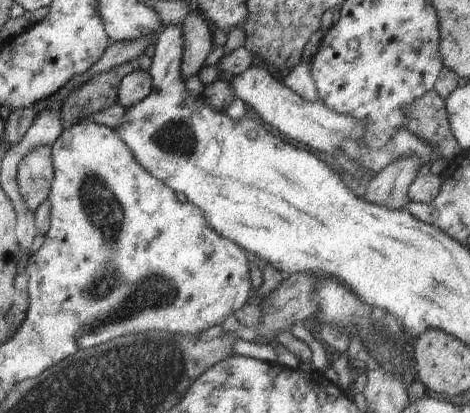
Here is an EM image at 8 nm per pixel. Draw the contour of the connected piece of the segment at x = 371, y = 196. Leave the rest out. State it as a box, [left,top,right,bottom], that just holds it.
[362,155,423,209]

